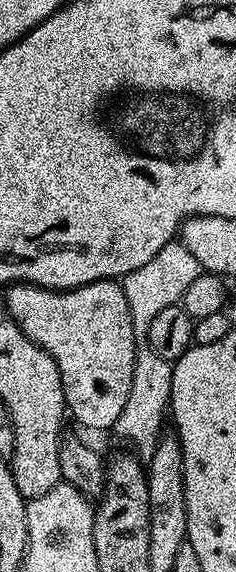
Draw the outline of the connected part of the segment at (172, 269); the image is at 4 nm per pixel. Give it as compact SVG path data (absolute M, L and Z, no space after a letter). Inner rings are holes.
M172 240L162 247L146 267L138 267L138 271L130 271L122 279L126 307L130 307L130 319L136 336L136 354L134 355L134 379L130 379L130 395L126 395L126 407L122 407L122 415L118 415L114 426L117 433L125 441L127 448L141 459L149 459L154 455L156 445L165 432L166 414L172 403L172 366L173 362L162 359L148 345L150 322L162 310L171 305L183 302L186 287L198 279L201 272L198 259L186 251L179 240Z

